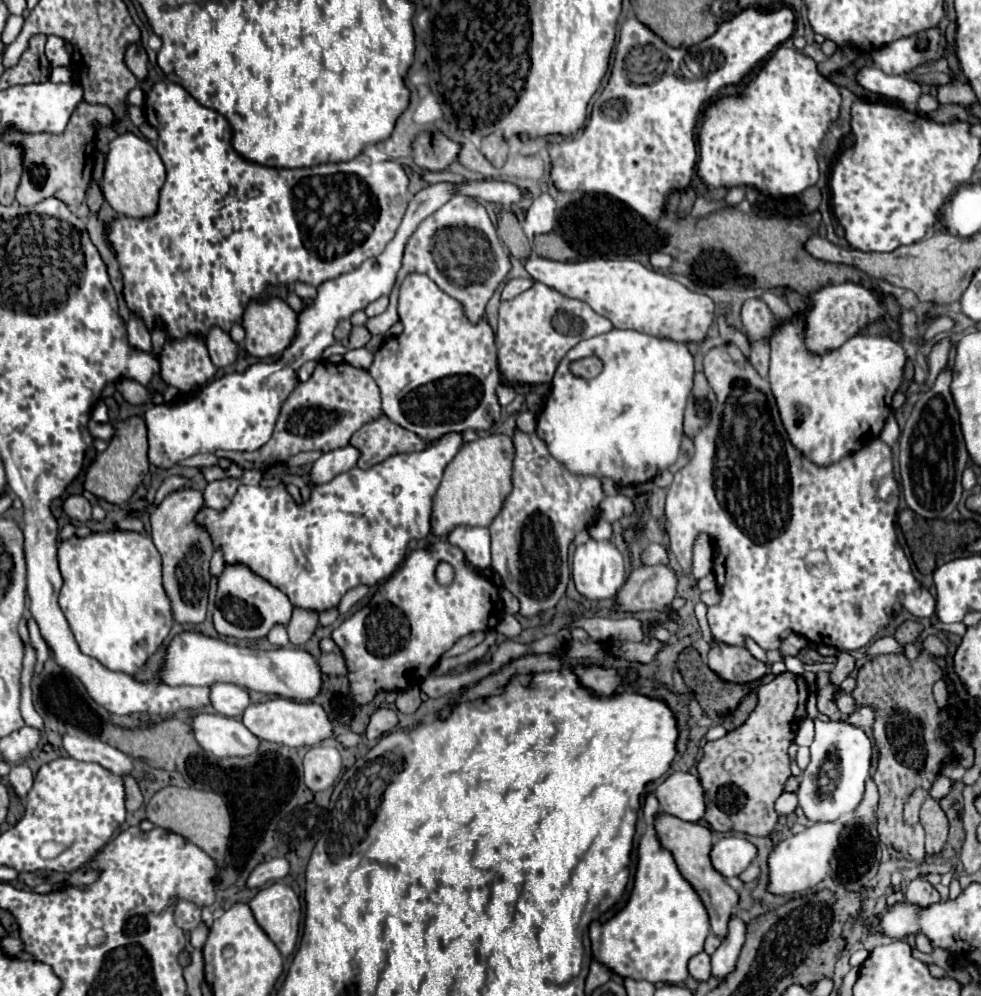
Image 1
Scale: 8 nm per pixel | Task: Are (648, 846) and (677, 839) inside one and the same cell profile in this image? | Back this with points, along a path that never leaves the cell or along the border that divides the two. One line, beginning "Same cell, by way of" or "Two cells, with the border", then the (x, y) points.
Two cells, with the border (661, 811), (659, 811), (654, 820), (654, 830), (657, 839), (660, 841), (662, 848), (672, 853), (680, 874), (697, 892), (708, 913)

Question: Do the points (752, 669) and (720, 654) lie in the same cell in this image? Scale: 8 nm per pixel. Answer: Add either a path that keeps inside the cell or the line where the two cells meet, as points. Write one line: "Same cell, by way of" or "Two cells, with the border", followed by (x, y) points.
Same cell, by way of (733, 677)

